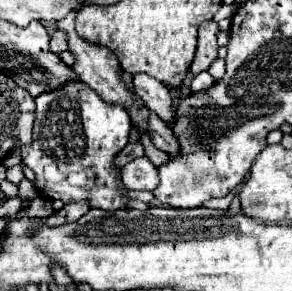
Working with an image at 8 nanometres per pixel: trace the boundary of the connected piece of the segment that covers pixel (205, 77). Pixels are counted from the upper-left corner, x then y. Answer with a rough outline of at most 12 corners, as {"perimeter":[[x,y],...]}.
{"perimeter":[[208,71],[192,79],[192,91],[212,87],[214,77]]}

